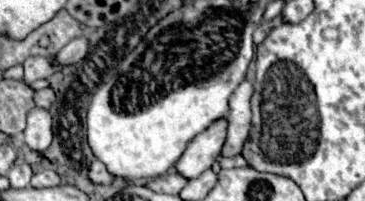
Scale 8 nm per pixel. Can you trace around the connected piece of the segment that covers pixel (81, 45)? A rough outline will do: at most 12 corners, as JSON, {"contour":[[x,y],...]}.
{"contour":[[72,39],[56,61],[72,65],[88,55],[88,39]]}

